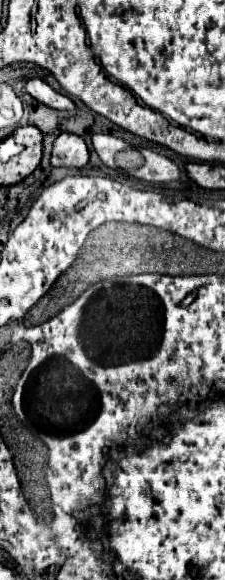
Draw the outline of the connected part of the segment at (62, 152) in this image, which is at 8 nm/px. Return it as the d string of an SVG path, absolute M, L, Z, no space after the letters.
M59 134L53 144L53 166L67 166L67 168L83 168L89 162L89 150L81 136L77 134Z

